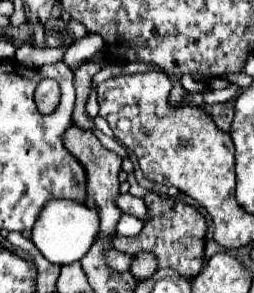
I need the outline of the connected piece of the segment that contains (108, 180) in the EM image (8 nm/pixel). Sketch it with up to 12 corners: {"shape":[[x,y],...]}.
{"shape":[[71,125],[63,145],[87,169],[85,205],[115,235],[121,157]]}

